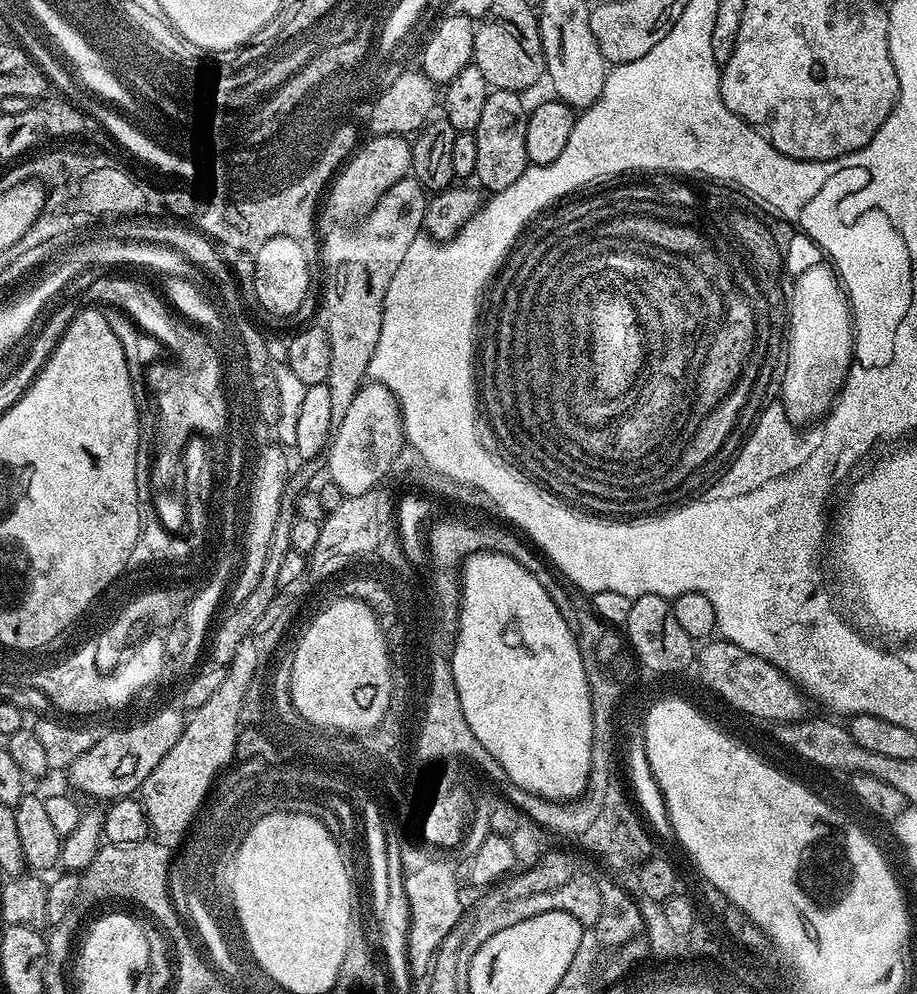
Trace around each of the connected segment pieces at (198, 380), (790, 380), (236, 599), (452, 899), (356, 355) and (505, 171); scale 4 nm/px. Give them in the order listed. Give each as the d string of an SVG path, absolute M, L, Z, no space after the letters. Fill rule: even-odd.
M212 359L205 360L202 371L196 362L190 363L188 366L178 362L166 362L167 360L159 360L151 365L146 371L147 386L151 392L153 404L156 405L156 442L154 445L154 462L152 464L151 480L158 486L157 489L168 490L173 487L172 482L179 479L181 473L182 453L184 447L195 434L199 434L210 440L218 440L222 434L227 422L227 408L224 403L226 393L223 388L222 368Z
M800 280L791 285L792 300L788 302L788 333L784 352L784 372L782 374L782 395L780 400L785 412L795 424L801 424L831 407L836 391L843 385L848 369L854 359L854 321L848 297L840 296L836 280Z
M269 444L259 451L249 484L250 495L247 497L246 503L246 525L242 540L242 565L230 590L230 597L232 596L232 602L235 605L246 600L250 592L257 587L264 568L266 551L269 541L272 539L274 526L281 521L280 512L284 503L284 497L282 496L284 492L287 493L289 477L288 458L280 447Z
M427 862L422 870L404 876L403 885L411 916L407 938L408 969L413 977L424 978L428 975L428 966L440 943L465 915L466 911L458 902L458 892L462 884L459 879L456 880L456 872L450 865Z
M411 174L404 176L364 216L359 217L348 228L336 228L333 232L323 233L322 261L322 314L328 319L326 329L330 348L330 366L327 385L330 390L330 418L333 425L342 422L346 410L350 410L350 402L354 402L354 394L365 383L370 366L370 358L374 358L374 350L378 346L378 338L382 334L382 318L384 317L384 299L390 286L390 278L394 278L398 266L402 266L402 258L406 258L406 250L410 250L410 242L421 235L424 226L424 215L428 209L430 196Z
M502 90L489 91L486 107L482 110L482 119L476 127L478 142L478 166L475 179L480 180L481 189L488 188L489 193L506 190L528 168L526 154L526 126L528 125L529 109L524 108L525 97L518 92ZM484 187L484 188L483 188Z

